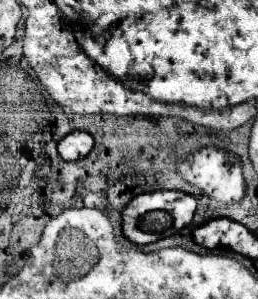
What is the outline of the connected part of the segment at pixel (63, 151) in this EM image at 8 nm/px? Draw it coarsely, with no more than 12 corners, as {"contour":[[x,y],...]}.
{"contour":[[72,132],[58,144],[68,162],[88,156],[94,138]]}

